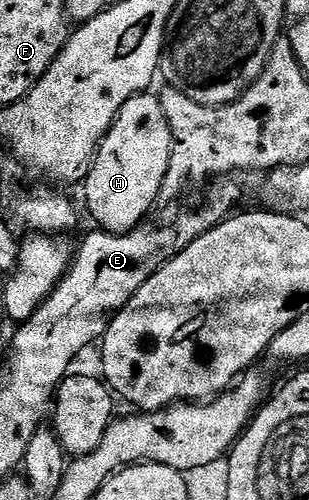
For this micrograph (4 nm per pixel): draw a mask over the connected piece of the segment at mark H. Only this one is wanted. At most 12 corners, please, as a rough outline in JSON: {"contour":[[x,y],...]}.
{"contour":[[158,97],[115,117],[81,186],[98,229],[128,234],[170,159]]}

